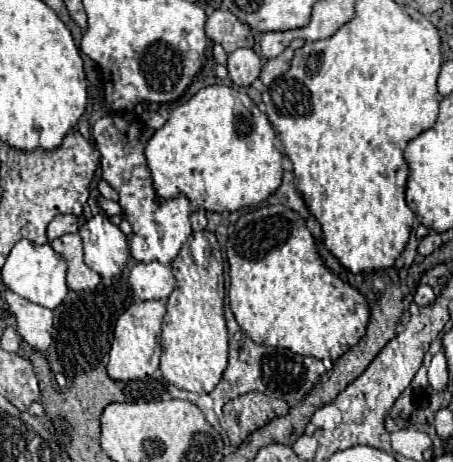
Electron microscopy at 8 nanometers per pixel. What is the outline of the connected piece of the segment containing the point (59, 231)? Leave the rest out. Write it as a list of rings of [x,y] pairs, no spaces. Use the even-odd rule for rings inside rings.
[[[58,215],[48,225],[48,241],[54,241],[56,237],[62,237],[66,233],[76,233],[80,229],[76,215]]]

